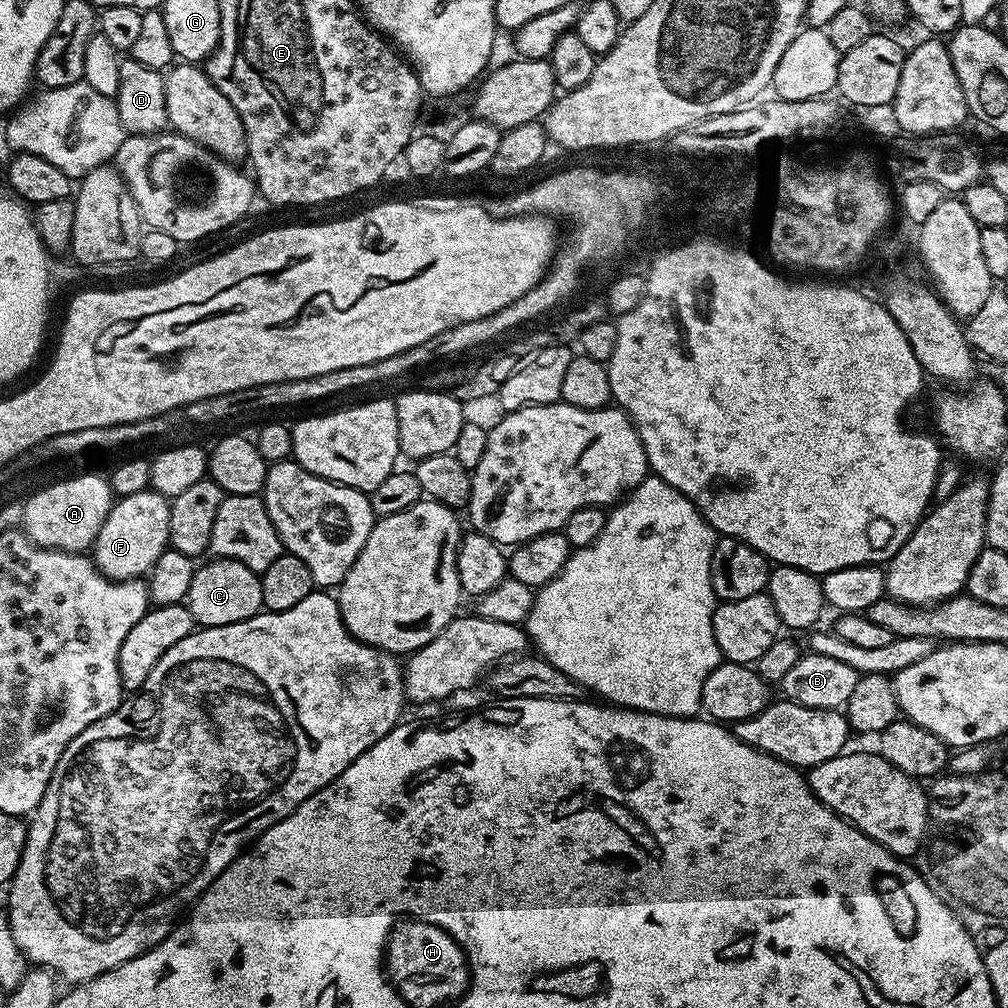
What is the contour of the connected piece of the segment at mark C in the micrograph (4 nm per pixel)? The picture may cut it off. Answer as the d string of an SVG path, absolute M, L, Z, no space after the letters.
M217 557L209 561L195 569L186 599L186 606L191 610L192 619L197 625L232 625L261 611L263 588L257 573L237 560Z

